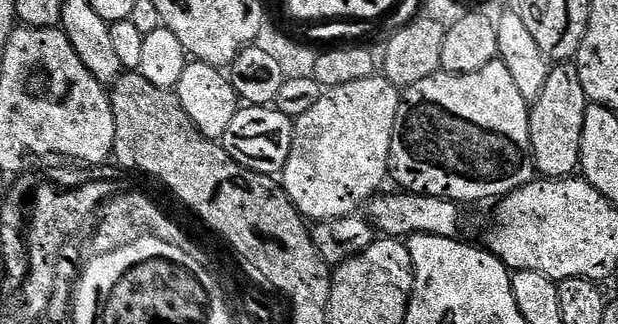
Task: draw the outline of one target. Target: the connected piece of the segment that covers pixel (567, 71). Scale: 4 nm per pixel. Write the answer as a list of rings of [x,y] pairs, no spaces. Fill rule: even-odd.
[[[556,64],[550,70],[543,93],[532,104],[529,114],[533,163],[542,178],[568,178],[578,170],[581,162],[583,120],[588,104],[576,64]]]

